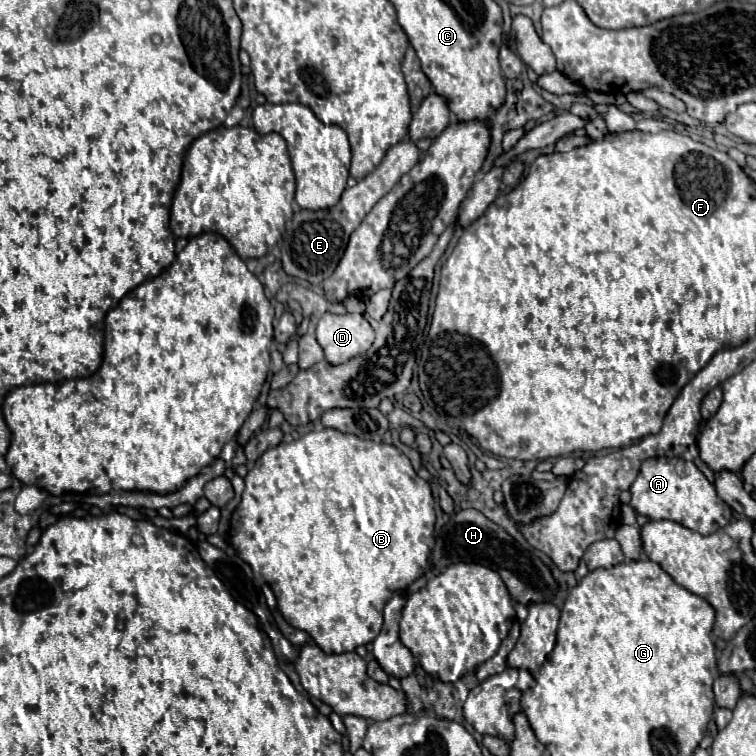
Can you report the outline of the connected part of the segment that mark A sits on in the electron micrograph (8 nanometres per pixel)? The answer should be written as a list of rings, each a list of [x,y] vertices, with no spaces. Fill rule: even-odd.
[[[648,458],[642,462],[638,478],[630,486],[630,506],[650,520],[672,520],[700,534],[712,534],[724,528],[732,518],[732,508],[718,498],[706,476],[682,458]]]

